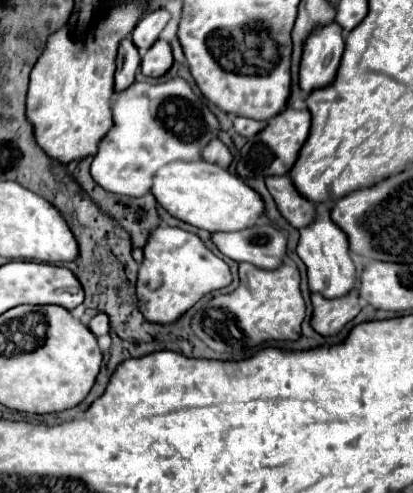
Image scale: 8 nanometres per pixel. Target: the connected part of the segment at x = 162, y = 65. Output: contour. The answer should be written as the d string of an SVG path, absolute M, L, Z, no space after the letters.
M155 41L155 45L145 53L141 61L141 73L145 77L161 77L173 65L171 45L167 41Z

